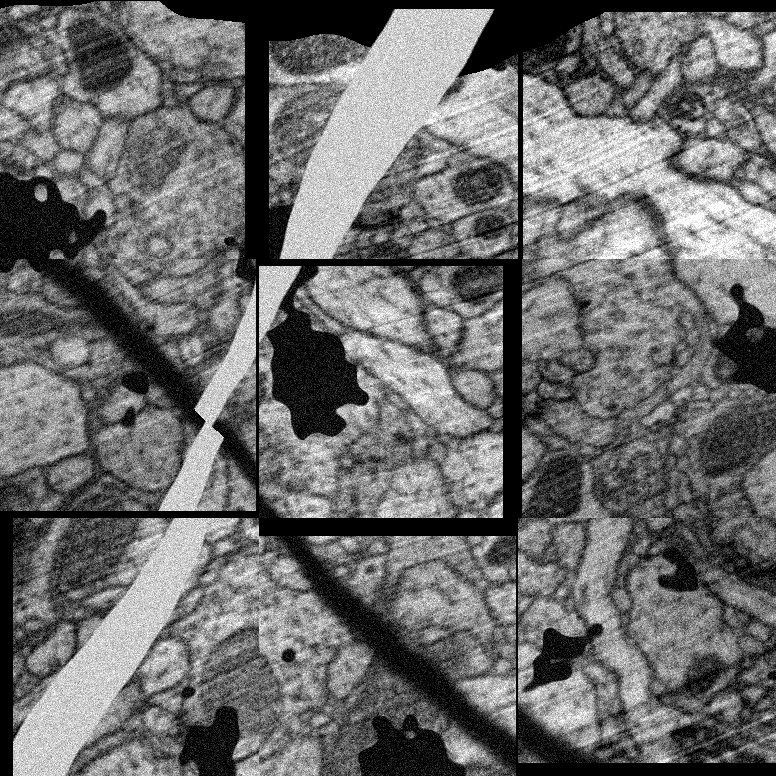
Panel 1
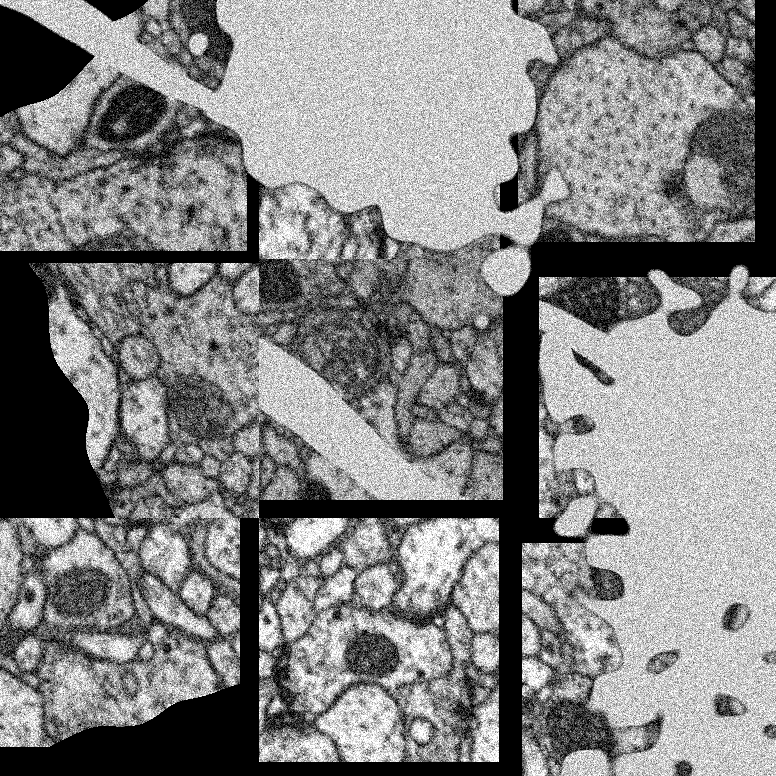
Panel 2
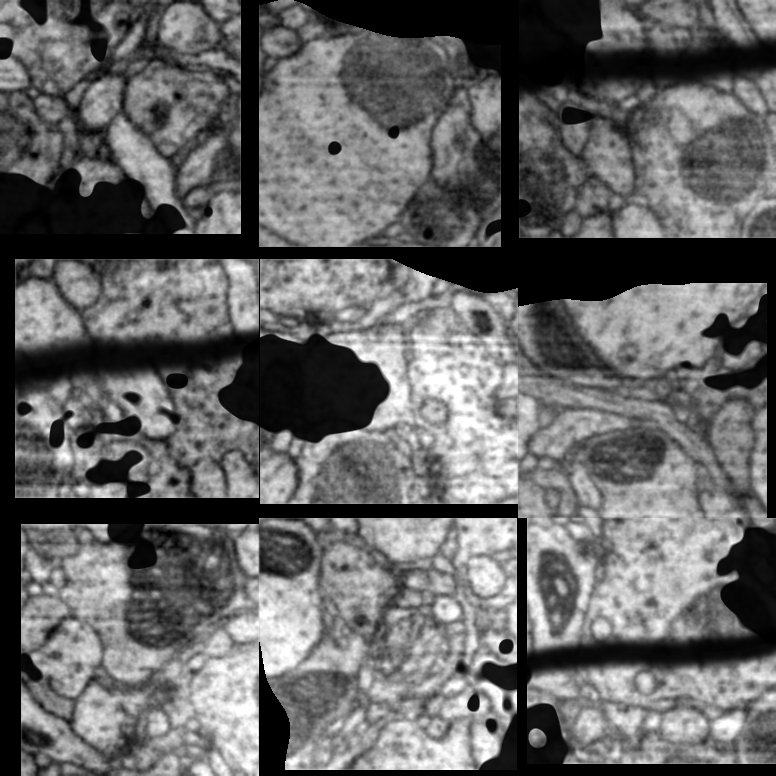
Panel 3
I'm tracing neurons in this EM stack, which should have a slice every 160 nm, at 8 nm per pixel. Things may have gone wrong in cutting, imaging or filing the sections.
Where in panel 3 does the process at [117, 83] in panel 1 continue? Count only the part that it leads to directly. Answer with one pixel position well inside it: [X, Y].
[248, 493]

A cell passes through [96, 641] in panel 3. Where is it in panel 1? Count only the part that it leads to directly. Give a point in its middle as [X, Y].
[509, 604]

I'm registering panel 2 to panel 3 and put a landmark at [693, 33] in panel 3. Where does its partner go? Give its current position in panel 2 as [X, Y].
[463, 678]

